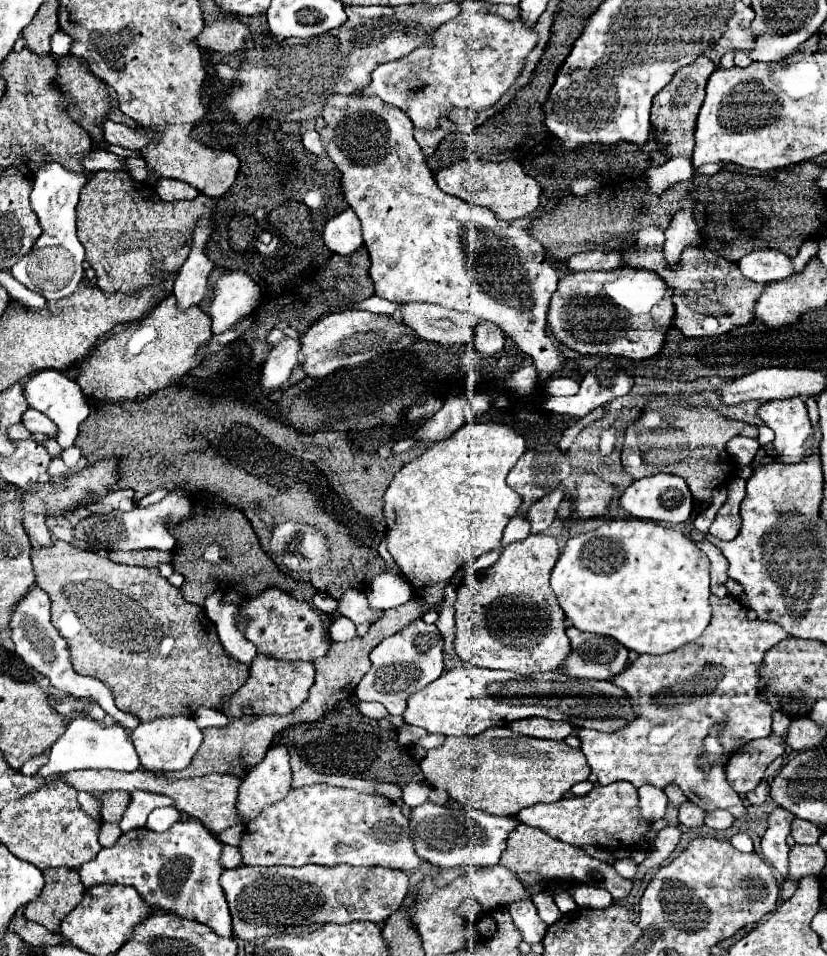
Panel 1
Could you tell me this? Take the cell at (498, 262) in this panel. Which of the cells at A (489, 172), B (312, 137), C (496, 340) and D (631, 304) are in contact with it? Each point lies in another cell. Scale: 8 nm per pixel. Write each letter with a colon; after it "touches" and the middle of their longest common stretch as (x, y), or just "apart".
A: touches (468, 201)
B: touches (322, 141)
C: touches (498, 327)
D: touches (549, 303)

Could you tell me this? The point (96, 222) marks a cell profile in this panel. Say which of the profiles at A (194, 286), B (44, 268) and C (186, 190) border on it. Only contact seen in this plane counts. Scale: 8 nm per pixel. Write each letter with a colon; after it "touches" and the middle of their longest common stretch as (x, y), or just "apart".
A: touches (186, 258)
B: touches (76, 219)
C: touches (174, 200)

